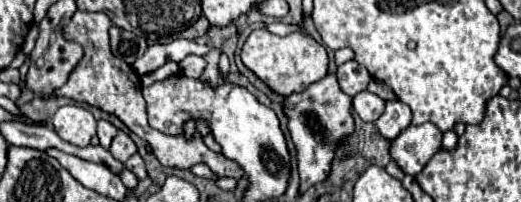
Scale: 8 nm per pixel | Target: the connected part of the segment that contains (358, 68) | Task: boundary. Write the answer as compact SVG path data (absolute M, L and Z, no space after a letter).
M347 61L345 65L341 65L337 69L337 77L339 77L341 91L351 95L351 97L365 91L369 81L371 81L369 71L363 65L359 65L357 61Z

